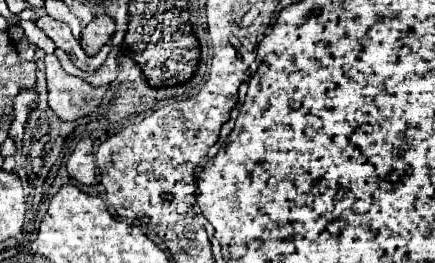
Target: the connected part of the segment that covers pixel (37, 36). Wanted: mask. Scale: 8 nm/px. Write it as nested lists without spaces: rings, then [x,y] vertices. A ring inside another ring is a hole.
[[[20,20],[20,26],[22,26],[22,30],[24,30],[24,34],[28,36],[28,42],[32,44],[32,46],[36,46],[36,48],[42,48],[44,52],[48,52],[48,54],[56,54],[58,56],[58,52],[60,52],[60,48],[42,32],[42,30],[38,30],[36,28],[36,24],[34,22],[26,22],[26,20]]]

